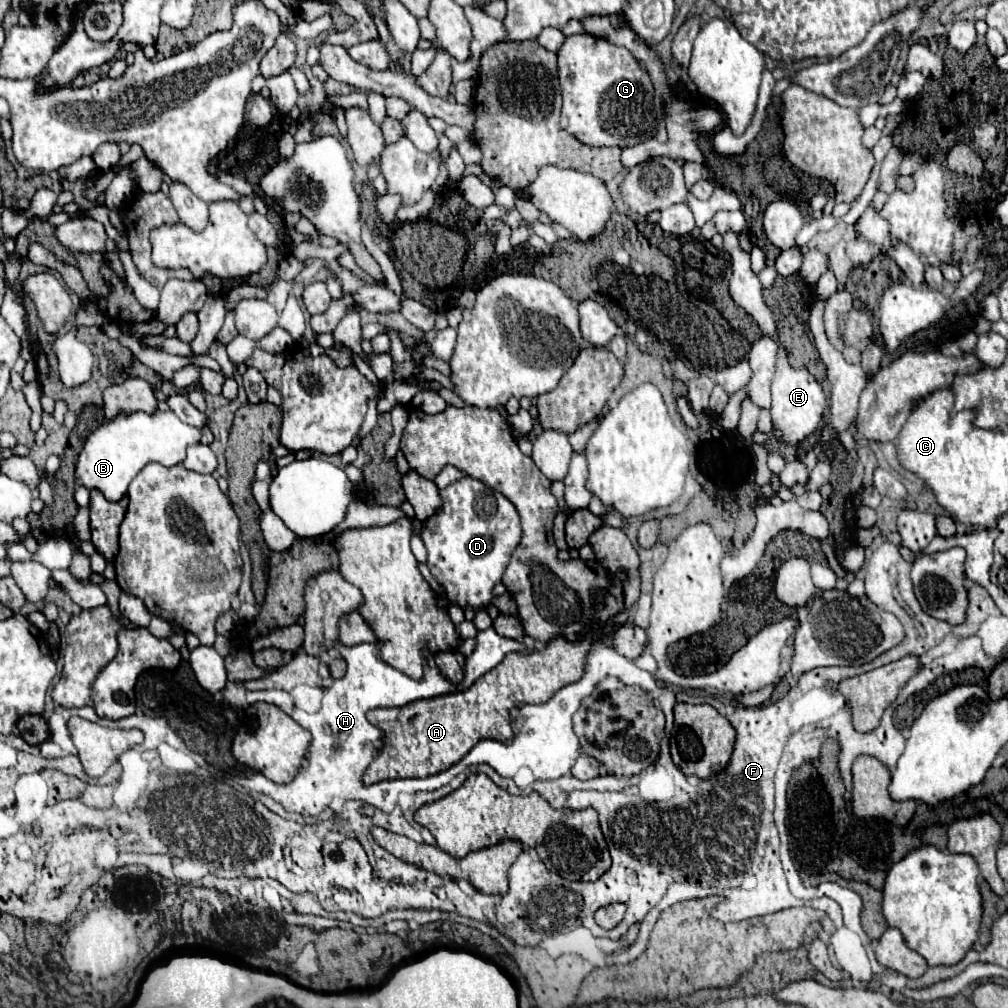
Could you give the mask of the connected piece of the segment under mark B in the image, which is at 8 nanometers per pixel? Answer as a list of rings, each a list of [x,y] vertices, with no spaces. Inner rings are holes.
[[[156,411],[154,415],[132,413],[120,415],[114,421],[100,425],[84,443],[76,463],[76,485],[98,489],[108,501],[120,501],[132,479],[148,465],[160,463],[164,467],[180,465],[186,457],[186,447],[200,441],[200,429],[184,425],[172,411]]]

